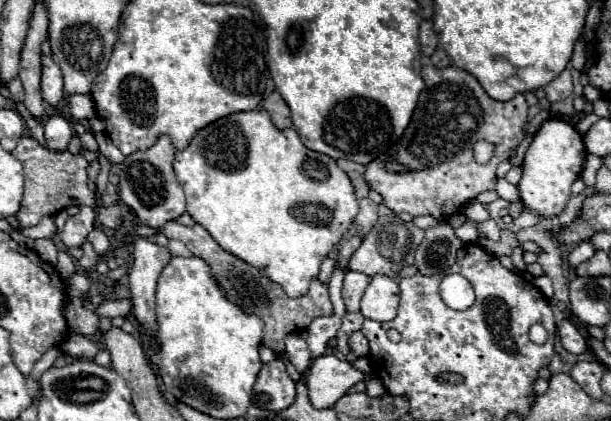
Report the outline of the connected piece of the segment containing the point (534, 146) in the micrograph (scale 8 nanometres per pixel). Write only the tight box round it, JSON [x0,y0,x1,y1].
[519,118,585,216]

